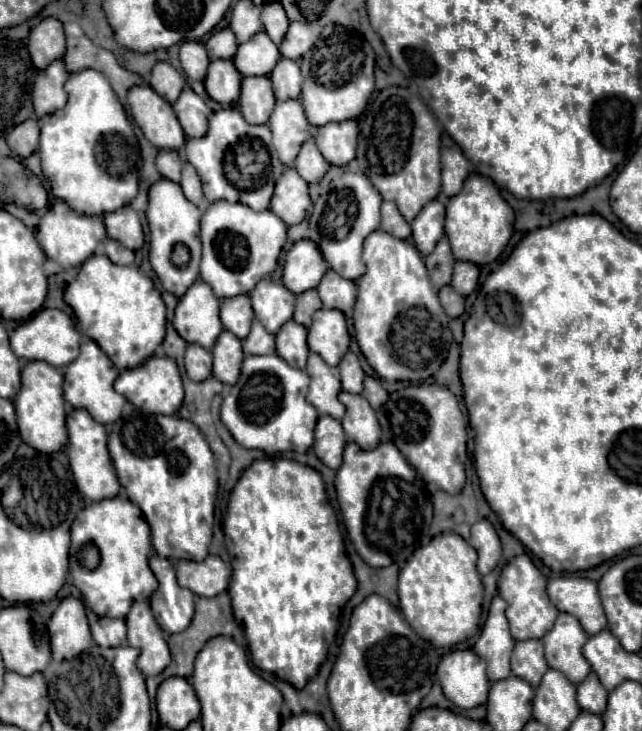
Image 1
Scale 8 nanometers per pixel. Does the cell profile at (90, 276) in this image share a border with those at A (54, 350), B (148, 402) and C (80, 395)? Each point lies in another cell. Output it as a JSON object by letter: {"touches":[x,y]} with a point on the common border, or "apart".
{"A":{"touches":[76,323]},"B":{"touches":[140,364]},"C":{"touches":[105,353]}}

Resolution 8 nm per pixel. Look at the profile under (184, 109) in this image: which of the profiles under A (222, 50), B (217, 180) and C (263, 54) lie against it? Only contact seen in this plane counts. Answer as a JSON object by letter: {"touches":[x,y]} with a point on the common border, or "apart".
{"A":"apart","B":{"touches":[206,132]},"C":"apart"}

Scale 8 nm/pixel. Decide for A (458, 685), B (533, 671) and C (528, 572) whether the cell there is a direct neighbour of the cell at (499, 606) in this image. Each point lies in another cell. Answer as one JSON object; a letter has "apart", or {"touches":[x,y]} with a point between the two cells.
{"A":{"touches":[485,662]},"B":{"touches":[510,657]},"C":{"touches":[507,617]}}

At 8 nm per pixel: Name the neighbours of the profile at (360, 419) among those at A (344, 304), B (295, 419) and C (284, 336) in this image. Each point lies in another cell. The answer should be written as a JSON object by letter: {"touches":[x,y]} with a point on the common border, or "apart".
{"A":"apart","B":"apart","C":"apart"}

